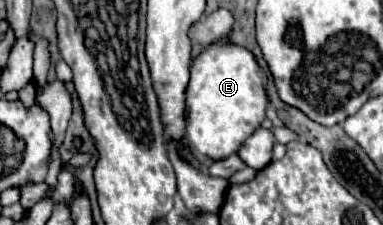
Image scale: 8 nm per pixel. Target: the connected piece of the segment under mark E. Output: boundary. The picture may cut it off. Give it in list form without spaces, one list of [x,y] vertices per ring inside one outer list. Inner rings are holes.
[[[212,43],[192,61],[190,67],[190,83],[186,89],[186,139],[194,151],[216,161],[224,159],[236,153],[240,145],[260,127],[266,117],[266,105],[266,73],[252,51],[236,43]]]

